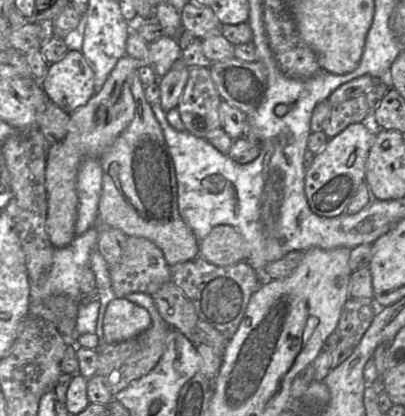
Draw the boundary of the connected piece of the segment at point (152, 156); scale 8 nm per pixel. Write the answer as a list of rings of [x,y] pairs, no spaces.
[[[136,74],[131,85],[135,102],[133,119],[99,158],[103,169],[103,180],[96,225],[118,228],[127,236],[144,237],[151,240],[162,250],[168,265],[172,268],[178,263],[197,257],[200,242],[180,215],[173,159],[163,130],[146,100],[144,88],[145,85]]]

